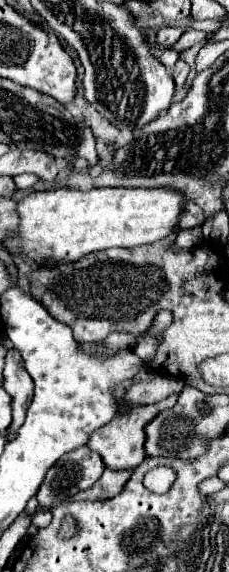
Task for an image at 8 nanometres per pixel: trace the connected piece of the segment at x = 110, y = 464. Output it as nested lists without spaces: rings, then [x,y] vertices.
[[[167,399],[159,401],[159,403],[153,403],[153,405],[145,405],[145,407],[133,407],[127,415],[121,415],[117,413],[115,419],[111,423],[107,423],[105,427],[101,427],[99,431],[95,431],[89,439],[89,447],[93,451],[97,451],[105,463],[107,469],[113,469],[113,471],[129,471],[129,469],[135,469],[139,467],[139,463],[143,463],[145,459],[145,451],[143,451],[143,443],[145,443],[145,431],[143,427],[163,409],[167,407],[173,407],[175,403],[169,403]]]

